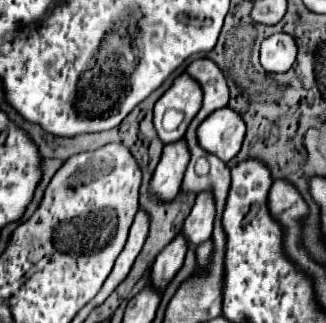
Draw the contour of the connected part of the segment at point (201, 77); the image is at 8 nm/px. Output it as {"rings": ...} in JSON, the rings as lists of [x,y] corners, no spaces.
{"rings":[[[196,59],[188,65],[186,69],[200,85],[204,91],[204,103],[202,109],[198,111],[198,115],[192,119],[192,125],[186,131],[186,139],[196,139],[196,129],[198,125],[216,109],[226,107],[228,99],[230,99],[230,91],[228,91],[228,83],[224,73],[220,71],[220,67],[210,61],[210,59]]]}

